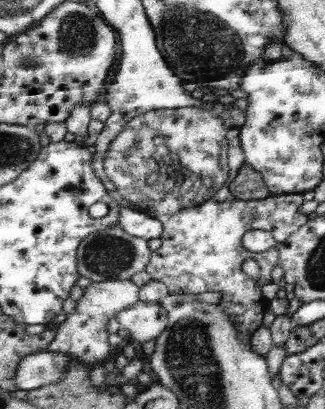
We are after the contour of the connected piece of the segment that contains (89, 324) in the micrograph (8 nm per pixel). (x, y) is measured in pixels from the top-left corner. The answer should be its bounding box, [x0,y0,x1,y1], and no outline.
[45,279,141,365]

